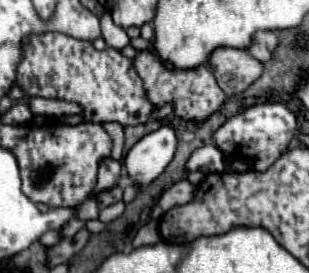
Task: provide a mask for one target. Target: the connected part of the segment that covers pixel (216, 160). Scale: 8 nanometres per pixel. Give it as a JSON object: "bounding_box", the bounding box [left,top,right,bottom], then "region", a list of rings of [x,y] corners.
{"bounding_box":[186,145,224,173],"region":[[[204,145],[196,149],[186,161],[186,173],[202,171],[202,173],[222,173],[224,171],[224,153],[214,145]]]}

